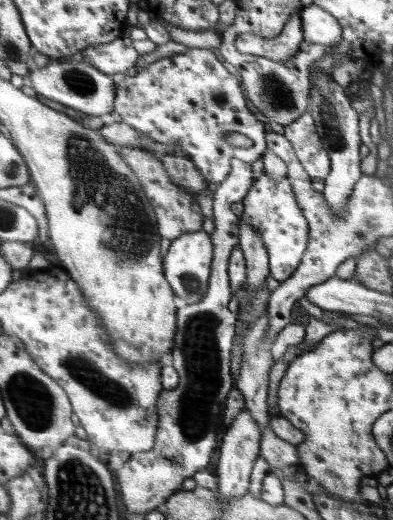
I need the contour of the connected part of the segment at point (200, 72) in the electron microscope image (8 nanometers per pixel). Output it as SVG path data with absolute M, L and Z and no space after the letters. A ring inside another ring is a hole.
M190 48L182 54L172 54L170 57L162 57L149 64L146 69L136 73L134 77L126 76L122 83L117 85L116 113L124 123L148 133L154 141L160 143L177 143L182 151L185 151L196 166L196 169L208 179L208 185L215 187L224 181L232 169L232 159L252 163L266 151L264 137L264 124L260 123L252 111L246 107L245 90L240 87L238 79L232 77L226 67L216 59L216 52L207 49ZM229 133L241 133L245 135L247 144L236 147L230 145L225 137Z

